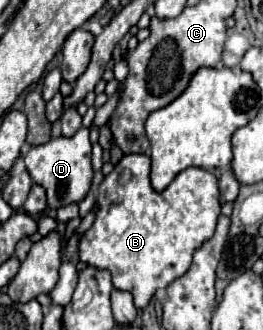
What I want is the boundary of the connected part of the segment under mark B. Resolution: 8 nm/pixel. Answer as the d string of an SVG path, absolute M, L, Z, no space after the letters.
M125 155L115 165L115 169L99 185L99 211L95 223L79 241L79 261L87 267L109 269L115 289L129 291L139 311L149 305L157 289L167 287L171 281L187 273L193 253L213 237L217 217L221 213L219 185L217 177L211 171L187 167L173 179L173 183L163 193L157 193L149 183L149 167L151 159L147 155Z

